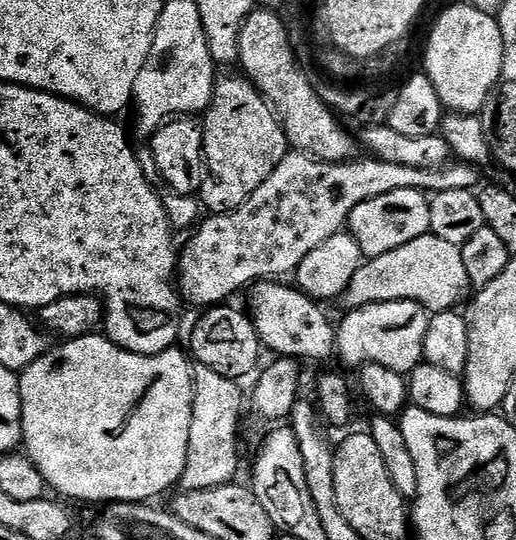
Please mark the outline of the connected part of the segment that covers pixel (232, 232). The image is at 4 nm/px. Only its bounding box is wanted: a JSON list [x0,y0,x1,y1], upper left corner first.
[176,152,479,308]

